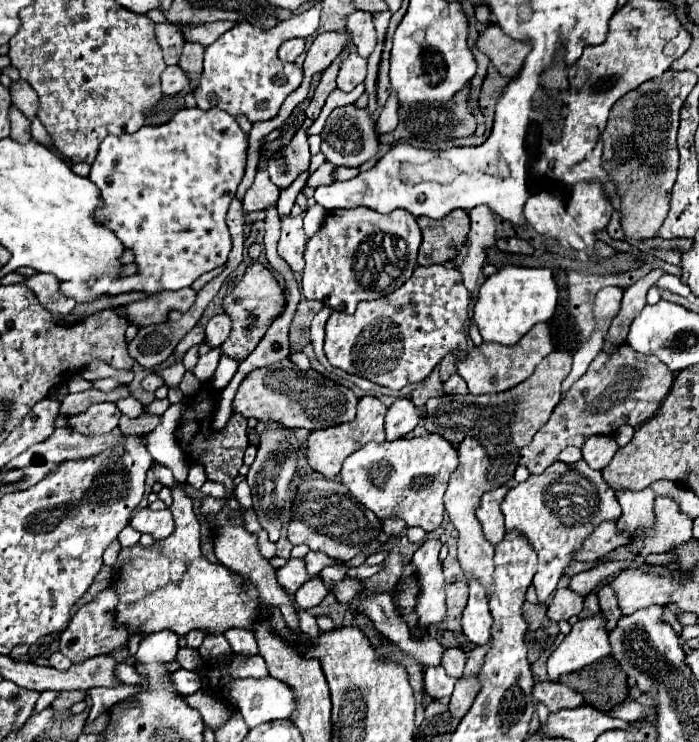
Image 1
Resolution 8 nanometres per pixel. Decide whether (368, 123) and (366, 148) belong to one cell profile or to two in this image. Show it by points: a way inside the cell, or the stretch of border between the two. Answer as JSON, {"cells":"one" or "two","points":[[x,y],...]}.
{"cells":"one","points":[[367,136]]}

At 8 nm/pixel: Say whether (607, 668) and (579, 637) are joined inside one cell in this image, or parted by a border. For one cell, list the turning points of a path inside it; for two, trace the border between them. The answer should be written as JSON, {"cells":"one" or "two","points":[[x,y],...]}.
{"cells":"two","points":[[559,681],[562,676],[577,672],[597,662],[599,659],[611,655]]}

